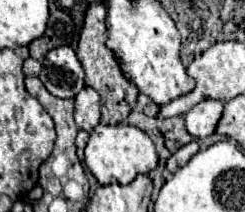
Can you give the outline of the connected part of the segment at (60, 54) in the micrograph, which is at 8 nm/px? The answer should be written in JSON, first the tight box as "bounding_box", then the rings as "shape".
{"bounding_box":[39,46,85,98],"shape":[[[57,46],[49,50],[43,60],[39,80],[57,98],[75,98],[85,86],[85,70],[71,46]]]}

